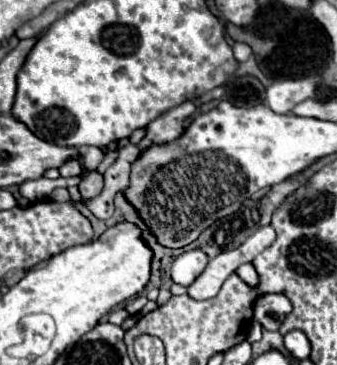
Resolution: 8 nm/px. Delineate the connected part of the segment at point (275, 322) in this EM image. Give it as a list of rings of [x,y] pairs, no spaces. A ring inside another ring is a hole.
[[[264,294],[254,304],[254,320],[266,330],[278,330],[290,310],[292,304],[284,294]]]

